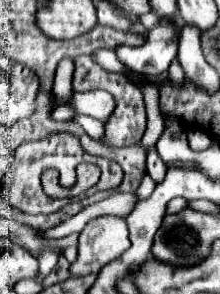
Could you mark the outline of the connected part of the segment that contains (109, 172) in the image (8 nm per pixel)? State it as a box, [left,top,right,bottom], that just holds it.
[94,163,122,191]

